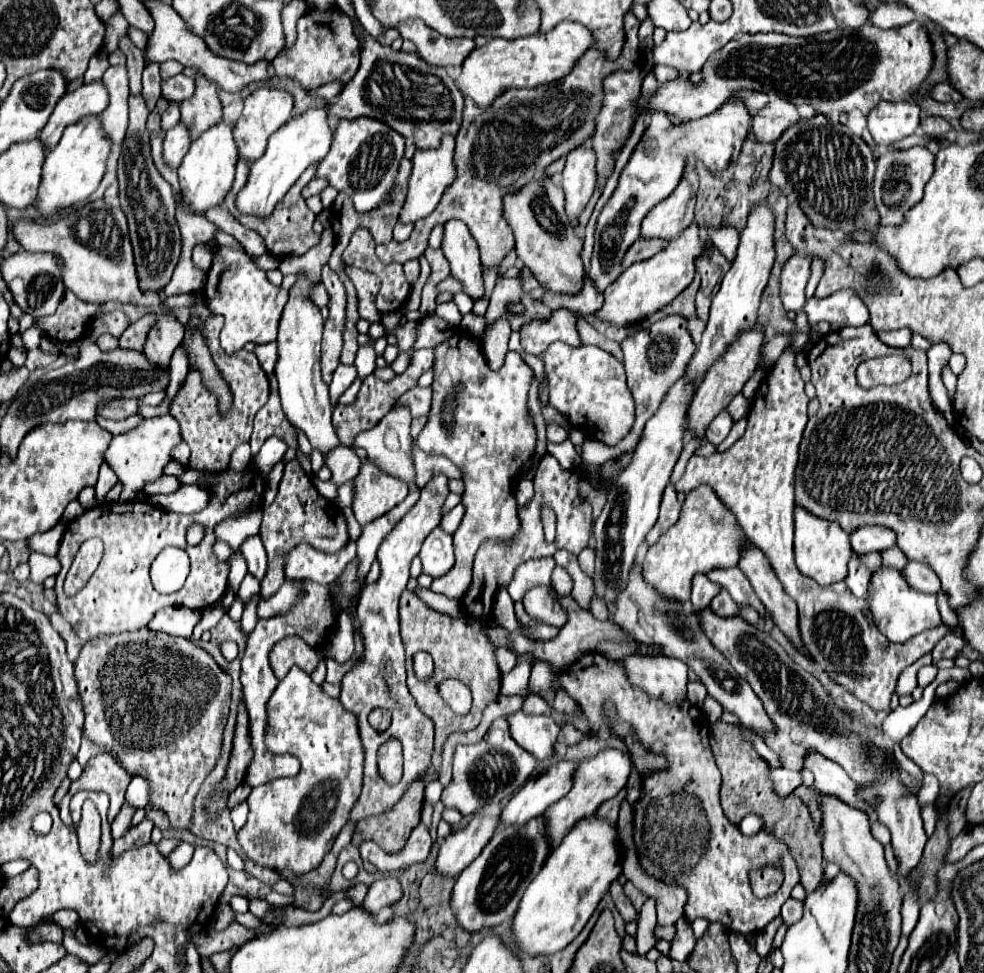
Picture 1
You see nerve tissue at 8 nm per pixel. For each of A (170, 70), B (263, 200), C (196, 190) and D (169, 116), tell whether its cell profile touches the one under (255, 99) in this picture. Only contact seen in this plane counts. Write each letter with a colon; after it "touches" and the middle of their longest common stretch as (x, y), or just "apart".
A: apart
B: touches (269, 138)
C: touches (235, 141)
D: apart

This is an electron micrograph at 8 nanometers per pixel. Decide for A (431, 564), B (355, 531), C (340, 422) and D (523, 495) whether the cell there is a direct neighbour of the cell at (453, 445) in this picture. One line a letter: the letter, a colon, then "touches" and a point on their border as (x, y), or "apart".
A: touches (454, 560)
B: apart
C: touches (434, 359)
D: touches (514, 492)

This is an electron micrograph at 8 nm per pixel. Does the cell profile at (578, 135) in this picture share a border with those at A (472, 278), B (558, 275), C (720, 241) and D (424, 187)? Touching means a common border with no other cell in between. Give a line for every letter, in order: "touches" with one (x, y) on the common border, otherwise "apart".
A: touches (471, 236)
B: touches (503, 209)
C: apart
D: touches (447, 187)

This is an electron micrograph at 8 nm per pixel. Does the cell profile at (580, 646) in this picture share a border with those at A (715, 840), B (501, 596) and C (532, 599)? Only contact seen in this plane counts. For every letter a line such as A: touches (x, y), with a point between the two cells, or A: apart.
A: touches (548, 665)
B: touches (509, 630)
C: touches (565, 612)

